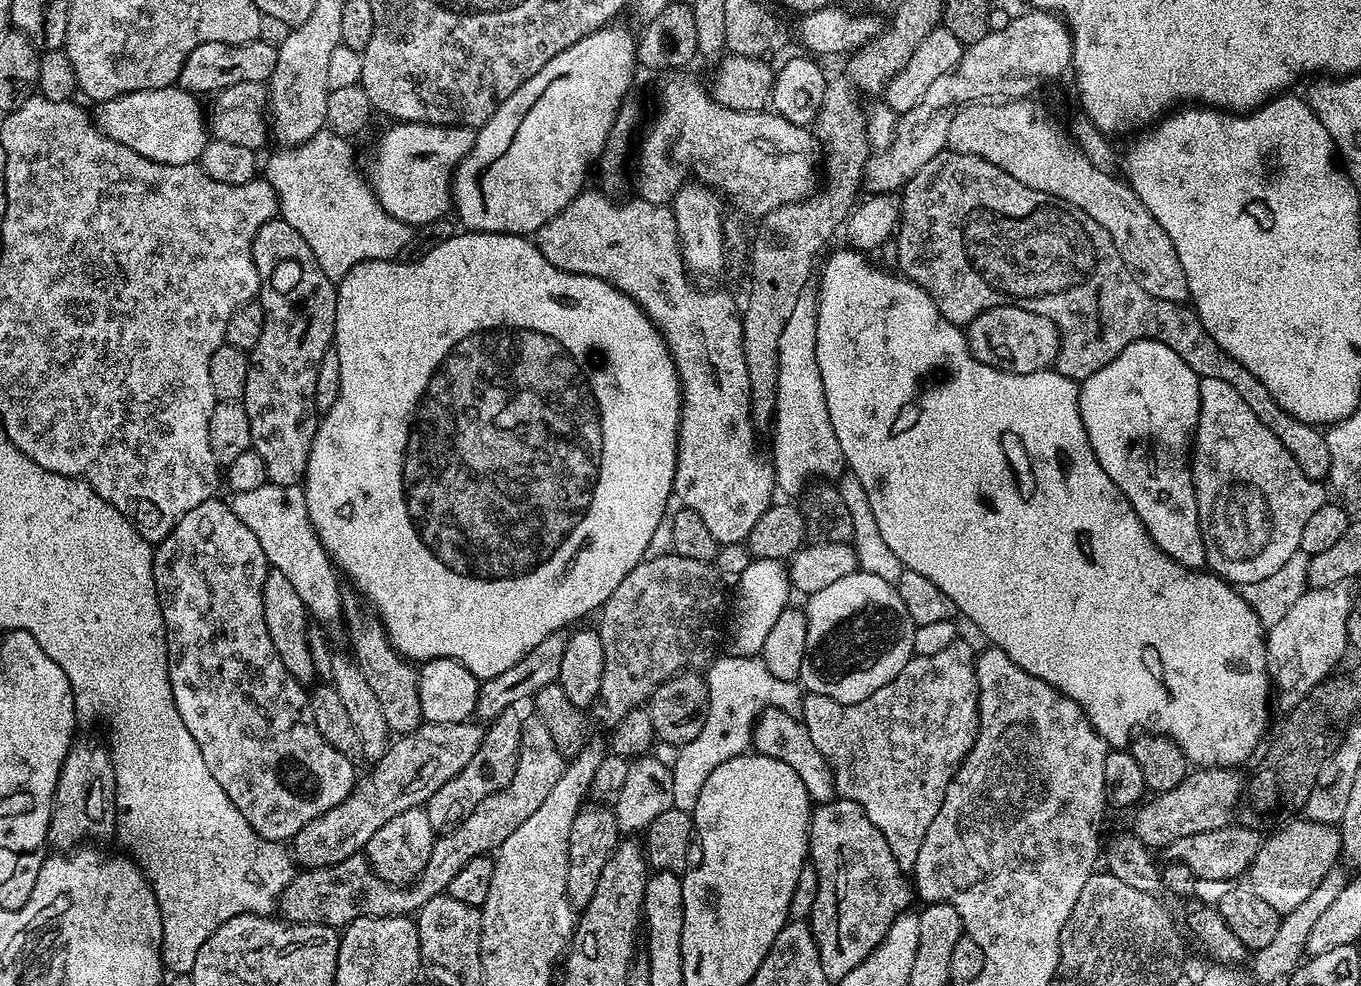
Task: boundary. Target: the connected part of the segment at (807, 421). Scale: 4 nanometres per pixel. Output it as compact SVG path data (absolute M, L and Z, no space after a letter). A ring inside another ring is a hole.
M805 294L801 296L800 301L794 305L794 311L791 317L787 319L786 328L782 332L782 336L778 341L778 382L777 382L777 404L775 416L770 425L772 432L772 456L770 452L770 463L772 471L776 473L776 486L781 493L785 492L785 497L796 498L803 493L809 483L817 478L833 478L839 477L845 471L846 465L844 455L842 454L842 446L838 446L838 437L834 434L834 426L830 426L830 410L826 410L826 390L822 390L822 374L818 370L818 358L816 357L816 306L818 300L815 295Z

